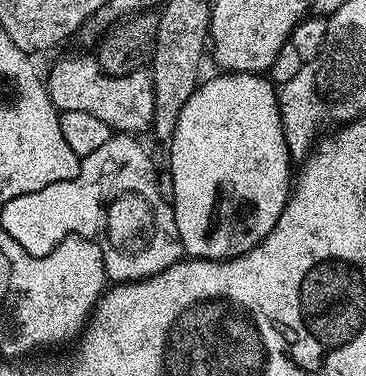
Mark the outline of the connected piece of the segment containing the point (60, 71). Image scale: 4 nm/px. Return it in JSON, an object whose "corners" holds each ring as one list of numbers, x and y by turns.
{"corners":[[94,56,91,57,63,57,51,69,51,74,46,74,45,84,51,102,60,111,85,111,86,114,95,115,108,125,112,131,123,135,139,135,142,129,152,128,154,119,154,87,151,75,147,69,134,69,124,77,115,77,111,73,104,73]]}

